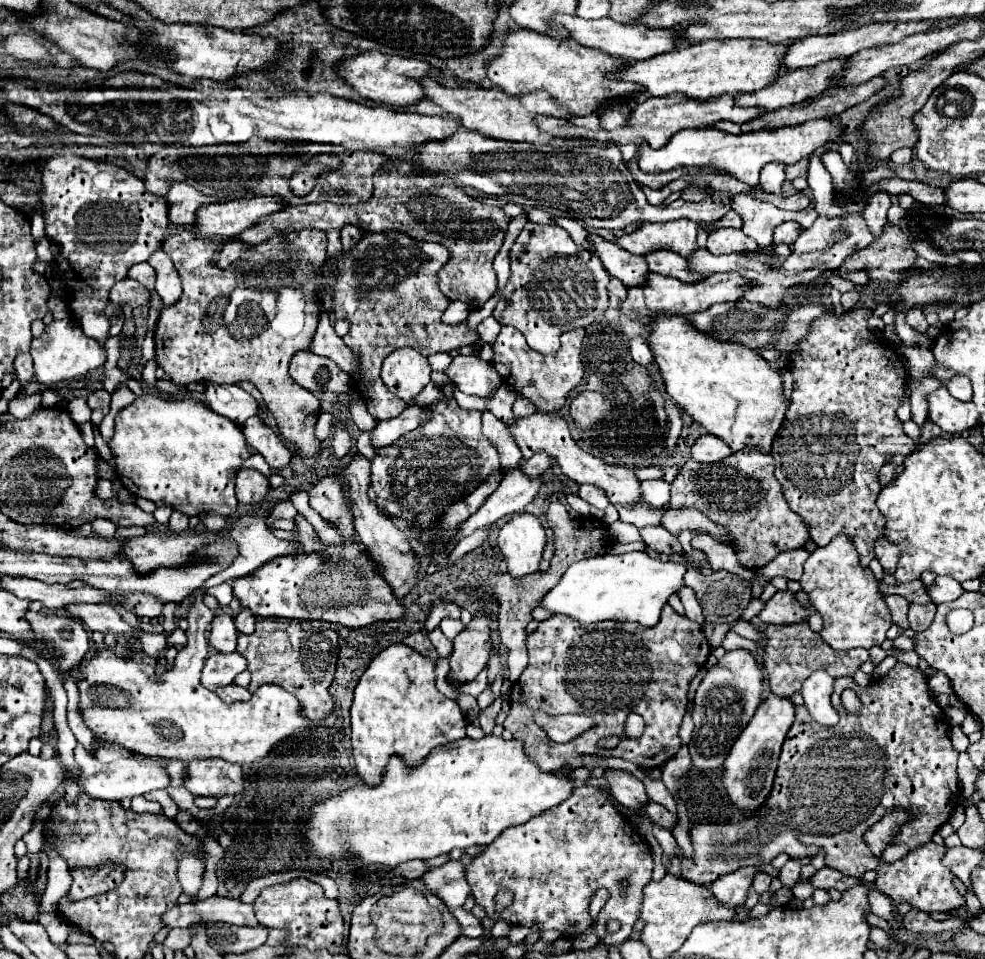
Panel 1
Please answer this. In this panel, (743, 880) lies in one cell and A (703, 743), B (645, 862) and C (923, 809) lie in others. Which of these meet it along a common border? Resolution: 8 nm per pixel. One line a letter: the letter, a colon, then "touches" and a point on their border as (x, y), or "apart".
A: apart
B: apart
C: touches (728, 872)

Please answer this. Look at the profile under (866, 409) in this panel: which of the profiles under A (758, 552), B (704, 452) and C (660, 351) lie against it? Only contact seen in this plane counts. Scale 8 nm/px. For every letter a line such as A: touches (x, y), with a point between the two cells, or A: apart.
A: touches (785, 498)
B: apart
C: touches (779, 428)

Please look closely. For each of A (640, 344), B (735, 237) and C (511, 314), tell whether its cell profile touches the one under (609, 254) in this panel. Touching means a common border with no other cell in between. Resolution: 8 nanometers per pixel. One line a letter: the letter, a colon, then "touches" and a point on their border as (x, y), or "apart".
A: apart
B: apart
C: touches (601, 261)

